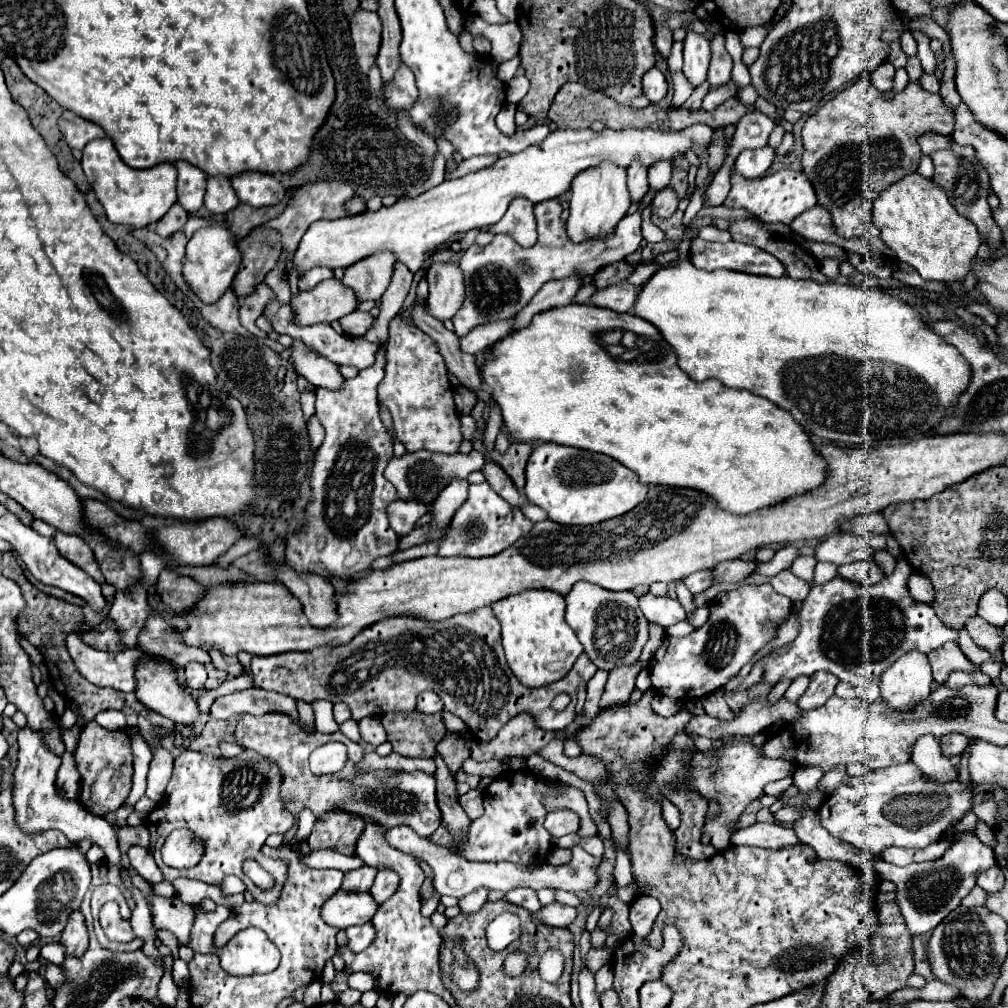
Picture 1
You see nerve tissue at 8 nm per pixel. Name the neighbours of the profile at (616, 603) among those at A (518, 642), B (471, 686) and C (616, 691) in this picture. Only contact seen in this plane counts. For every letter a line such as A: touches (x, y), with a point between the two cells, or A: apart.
A: touches (571, 626)
B: touches (590, 660)
C: touches (622, 666)

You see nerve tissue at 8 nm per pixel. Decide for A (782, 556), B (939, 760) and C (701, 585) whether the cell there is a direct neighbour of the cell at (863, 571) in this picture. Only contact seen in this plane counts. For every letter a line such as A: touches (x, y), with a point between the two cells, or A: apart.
A: apart
B: apart
C: apart

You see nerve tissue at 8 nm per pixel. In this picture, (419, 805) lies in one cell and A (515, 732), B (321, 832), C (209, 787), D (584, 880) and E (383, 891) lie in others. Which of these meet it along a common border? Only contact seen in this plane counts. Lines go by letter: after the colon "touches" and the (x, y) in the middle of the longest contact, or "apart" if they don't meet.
A: apart
B: touches (343, 810)
C: touches (281, 774)
D: touches (411, 828)
E: apart

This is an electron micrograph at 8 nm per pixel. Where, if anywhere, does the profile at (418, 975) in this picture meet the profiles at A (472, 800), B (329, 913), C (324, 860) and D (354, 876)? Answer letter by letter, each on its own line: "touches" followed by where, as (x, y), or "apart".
A: apart
B: touches (375, 913)
C: touches (360, 857)
D: touches (371, 865)

